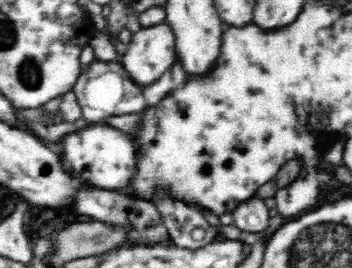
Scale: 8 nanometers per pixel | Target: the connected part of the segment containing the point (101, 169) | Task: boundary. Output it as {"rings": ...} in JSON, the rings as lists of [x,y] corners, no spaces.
{"rings":[[[106,122],[85,126],[78,131],[64,135],[63,151],[67,163],[79,176],[91,180],[99,188],[129,192],[139,163],[138,150],[129,136]]]}

